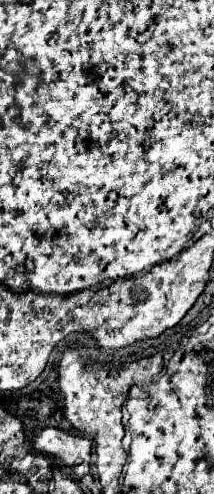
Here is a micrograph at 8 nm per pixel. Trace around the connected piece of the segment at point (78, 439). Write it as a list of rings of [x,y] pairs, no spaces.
[[[41,427],[33,435],[33,447],[39,453],[47,453],[57,457],[67,467],[75,467],[73,473],[83,477],[89,473],[91,463],[91,441],[81,435],[73,435],[55,427]]]

